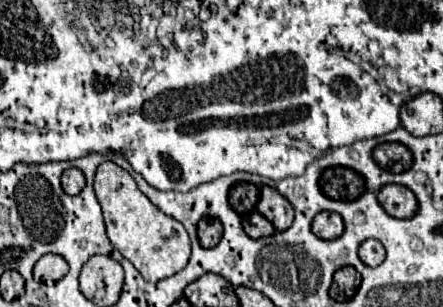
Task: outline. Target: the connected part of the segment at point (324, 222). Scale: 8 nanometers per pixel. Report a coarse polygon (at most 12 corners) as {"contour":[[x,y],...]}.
{"contour":[[319,212],[313,234],[335,240],[343,234],[343,218],[335,212]]}

